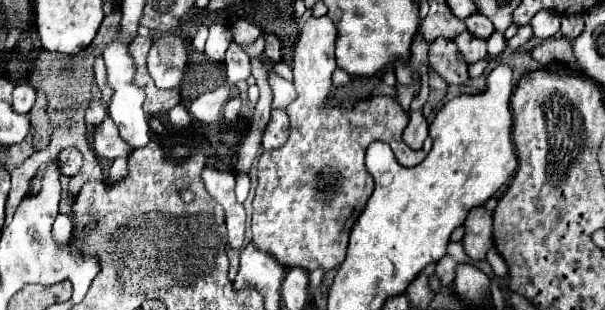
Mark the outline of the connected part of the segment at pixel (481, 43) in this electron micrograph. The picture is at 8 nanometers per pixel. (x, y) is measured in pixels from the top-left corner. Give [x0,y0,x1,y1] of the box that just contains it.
[454,31,486,63]

